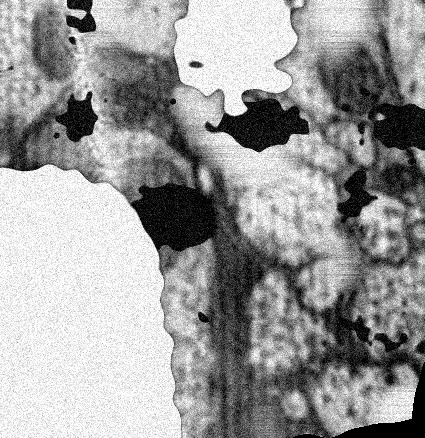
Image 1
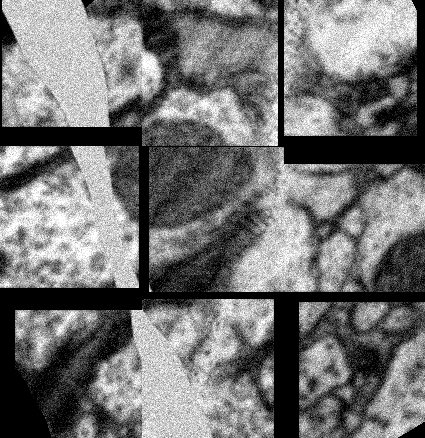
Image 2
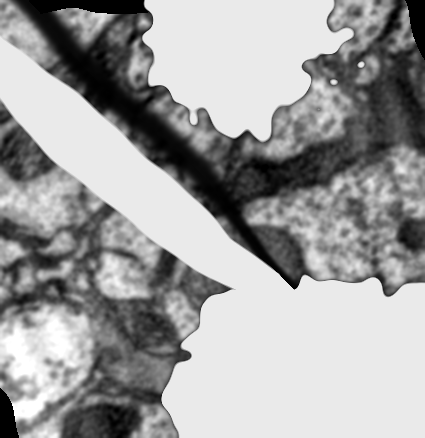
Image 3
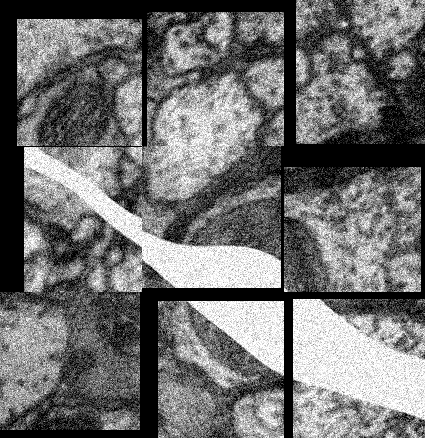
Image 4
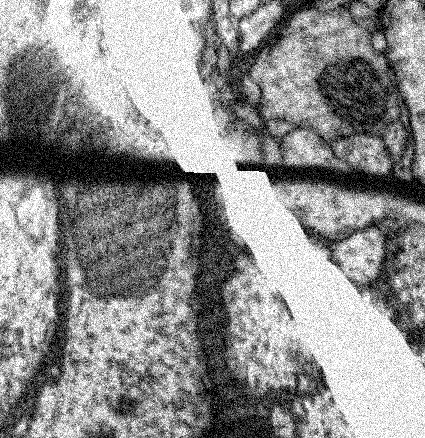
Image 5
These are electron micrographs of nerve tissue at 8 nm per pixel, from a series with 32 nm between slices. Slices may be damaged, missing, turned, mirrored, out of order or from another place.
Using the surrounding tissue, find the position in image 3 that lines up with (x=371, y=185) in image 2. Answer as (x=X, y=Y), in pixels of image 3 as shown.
(x=79, y=229)

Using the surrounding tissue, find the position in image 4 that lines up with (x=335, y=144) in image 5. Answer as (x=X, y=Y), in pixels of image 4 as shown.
(x=128, y=135)

